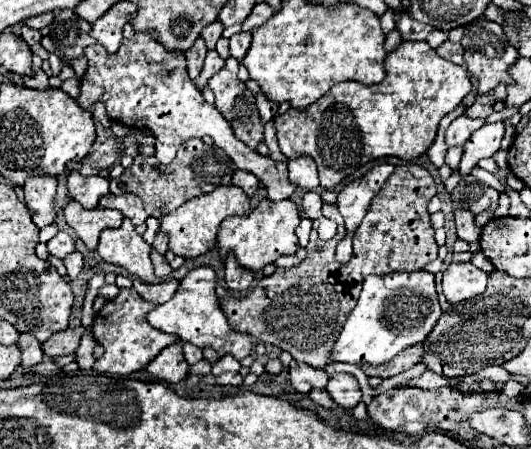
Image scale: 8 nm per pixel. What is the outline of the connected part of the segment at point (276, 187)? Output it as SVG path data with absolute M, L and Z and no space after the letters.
M138 32L130 40L124 40L116 54L108 54L102 44L86 48L84 54L88 56L88 70L80 80L78 104L88 110L100 100L114 122L122 122L132 128L150 128L156 140L156 158L162 164L170 164L174 160L178 146L184 140L210 136L240 170L252 172L266 186L270 200L286 200L296 190L296 186L288 182L286 164L260 156L234 138L230 124L220 116L216 106L204 100L202 92L190 80L184 54L168 52L146 32Z

